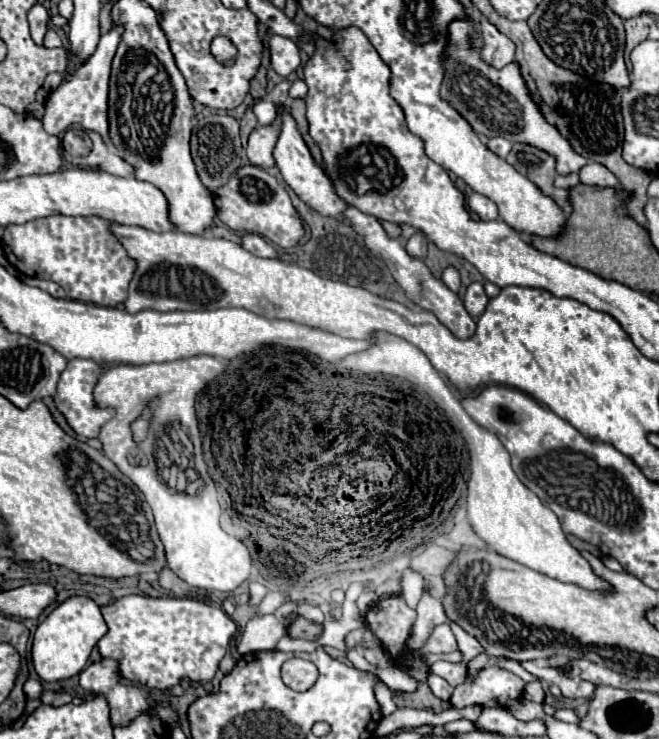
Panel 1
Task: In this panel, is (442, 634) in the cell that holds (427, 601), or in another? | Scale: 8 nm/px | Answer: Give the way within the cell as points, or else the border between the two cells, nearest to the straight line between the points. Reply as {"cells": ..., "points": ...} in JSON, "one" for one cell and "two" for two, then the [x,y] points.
{"cells":"two","points":[[419,653],[421,648],[426,644],[426,641],[430,636],[431,630],[436,625],[448,623]]}

